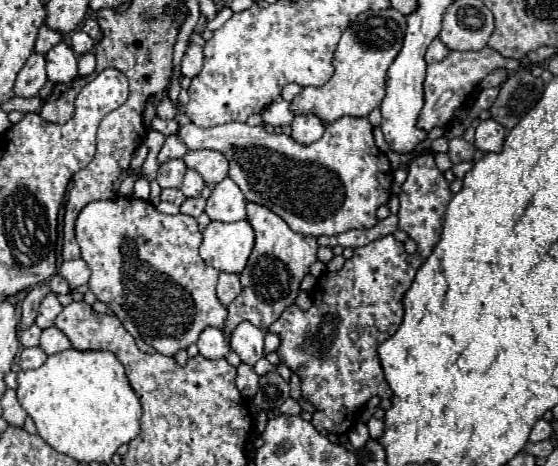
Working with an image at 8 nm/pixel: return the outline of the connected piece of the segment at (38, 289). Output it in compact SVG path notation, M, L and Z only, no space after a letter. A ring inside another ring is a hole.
M36 285L34 289L28 291L26 299L22 301L22 319L20 319L20 325L22 329L28 329L30 325L34 325L34 319L38 315L38 307L42 303L42 299L50 293L50 287L48 285Z

